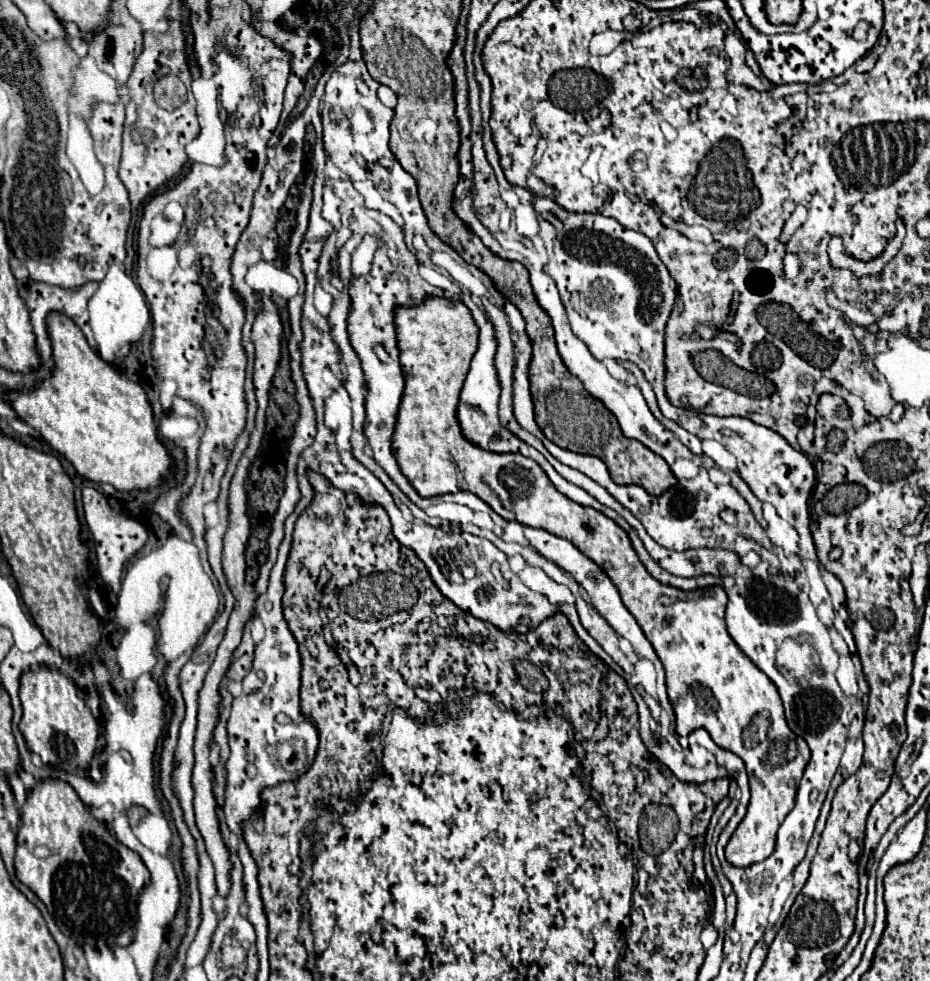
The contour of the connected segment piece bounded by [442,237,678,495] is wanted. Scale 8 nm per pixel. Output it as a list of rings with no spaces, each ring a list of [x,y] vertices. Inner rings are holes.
[[[442,239],[450,247],[454,247],[470,265],[476,265],[484,273],[492,277],[498,291],[510,299],[524,315],[526,319],[526,331],[534,345],[534,357],[530,363],[530,391],[534,399],[534,411],[536,411],[536,423],[542,429],[542,433],[556,443],[562,449],[574,451],[574,453],[588,453],[598,459],[602,459],[608,465],[610,477],[618,485],[640,485],[650,495],[662,495],[670,487],[678,483],[674,473],[670,471],[668,463],[652,453],[648,447],[644,447],[636,439],[628,439],[622,435],[622,429],[616,421],[616,417],[602,405],[602,401],[594,399],[580,379],[576,379],[560,359],[556,351],[556,339],[552,335],[552,319],[550,315],[536,303],[536,295],[532,295],[530,285],[530,273],[528,269],[518,261],[500,259],[498,255],[492,255],[488,247],[476,239]]]

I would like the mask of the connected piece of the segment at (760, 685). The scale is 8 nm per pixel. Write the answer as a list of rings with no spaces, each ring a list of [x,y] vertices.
[[[430,297],[426,303],[418,307],[400,307],[396,309],[396,333],[398,333],[398,349],[400,349],[400,363],[404,369],[406,389],[400,403],[398,423],[394,431],[394,455],[402,473],[408,477],[412,487],[422,497],[436,497],[444,493],[456,491],[470,491],[478,495],[484,503],[488,503],[500,517],[508,521],[518,521],[528,527],[544,529],[552,535],[568,539],[576,545],[586,557],[590,557],[598,567],[606,571],[612,579],[620,597],[628,611],[634,615],[638,625],[642,627],[644,635],[652,643],[654,651],[658,653],[664,669],[666,669],[666,687],[668,697],[676,713],[676,731],[678,735],[686,737],[696,729],[706,729],[714,743],[726,751],[738,755],[748,771],[750,777],[750,805],[744,821],[734,831],[730,843],[726,845],[726,859],[734,867],[748,867],[752,863],[768,859],[776,847],[776,831],[786,819],[786,815],[794,807],[796,791],[800,779],[804,775],[804,767],[810,761],[810,749],[802,737],[796,737],[784,719],[784,709],[776,685],[740,651],[734,639],[726,631],[726,591],[722,587],[706,587],[696,591],[682,591],[676,587],[662,585],[656,581],[642,561],[638,559],[630,537],[624,529],[620,529],[612,519],[602,515],[592,507],[582,507],[562,495],[548,479],[548,475],[540,469],[540,465],[524,455],[518,453],[492,453],[484,451],[478,445],[470,443],[460,429],[456,411],[460,405],[460,387],[468,375],[468,363],[478,347],[478,327],[472,319],[470,309],[462,301],[450,301],[442,297]]]

